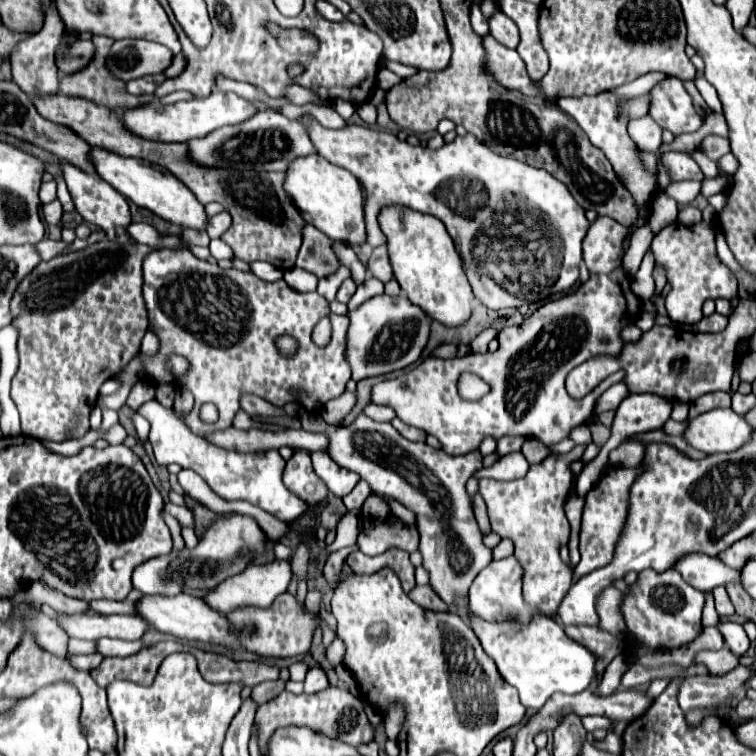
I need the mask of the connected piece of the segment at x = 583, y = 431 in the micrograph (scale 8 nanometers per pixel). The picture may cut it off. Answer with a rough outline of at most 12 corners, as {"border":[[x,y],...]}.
{"border":[[586,425],[574,427],[572,439],[574,443],[590,443],[590,431]]}

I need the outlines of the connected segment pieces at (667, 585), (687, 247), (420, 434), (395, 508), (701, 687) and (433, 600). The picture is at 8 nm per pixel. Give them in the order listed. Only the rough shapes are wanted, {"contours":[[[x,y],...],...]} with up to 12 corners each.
{"contours":[[[640,571],[620,613],[634,647],[676,649],[702,631],[704,593]],[[706,221],[666,225],[652,241],[666,267],[666,309],[696,325],[706,299],[734,299]],[[398,417],[392,423],[406,439],[426,441],[426,433],[408,427]],[[388,499],[394,515],[407,525],[415,525],[412,511],[394,499]],[[738,665],[726,675],[686,677],[678,703],[720,707],[751,675]],[[430,585],[414,587],[408,597],[428,611],[446,611]]]}

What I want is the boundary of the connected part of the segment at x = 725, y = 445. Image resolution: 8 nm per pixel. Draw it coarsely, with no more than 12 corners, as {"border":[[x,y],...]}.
{"border":[[732,409],[688,421],[690,447],[730,453],[750,441],[752,427]]}

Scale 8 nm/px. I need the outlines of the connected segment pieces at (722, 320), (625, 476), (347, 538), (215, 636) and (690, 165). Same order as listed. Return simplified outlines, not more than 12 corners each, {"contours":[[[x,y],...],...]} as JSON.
{"contours":[[[714,313],[696,325],[700,333],[718,333],[728,325],[728,317]],[[608,467],[586,497],[574,581],[608,563],[636,467]],[[348,511],[340,521],[336,541],[326,553],[350,547],[362,529],[360,511]],[[146,595],[136,613],[178,639],[236,645],[232,623],[192,595]],[[664,153],[660,163],[670,181],[702,181],[688,153]]]}

